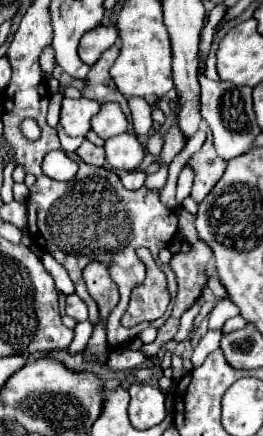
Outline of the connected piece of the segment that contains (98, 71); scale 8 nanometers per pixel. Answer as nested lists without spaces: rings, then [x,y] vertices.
[[[113,45],[113,47],[109,47],[109,49],[99,57],[99,61],[97,61],[97,63],[91,67],[91,71],[87,73],[87,77],[85,77],[85,89],[83,89],[81,93],[83,93],[83,97],[95,99],[95,101],[99,101],[99,103],[117,101],[117,103],[121,105],[123,113],[129,117],[131,113],[129,113],[129,107],[127,107],[127,99],[117,91],[117,87],[115,87],[115,83],[113,83],[113,79],[111,79],[111,75],[109,75],[109,69],[111,69],[111,65],[115,63],[117,55],[119,55],[119,47]]]

